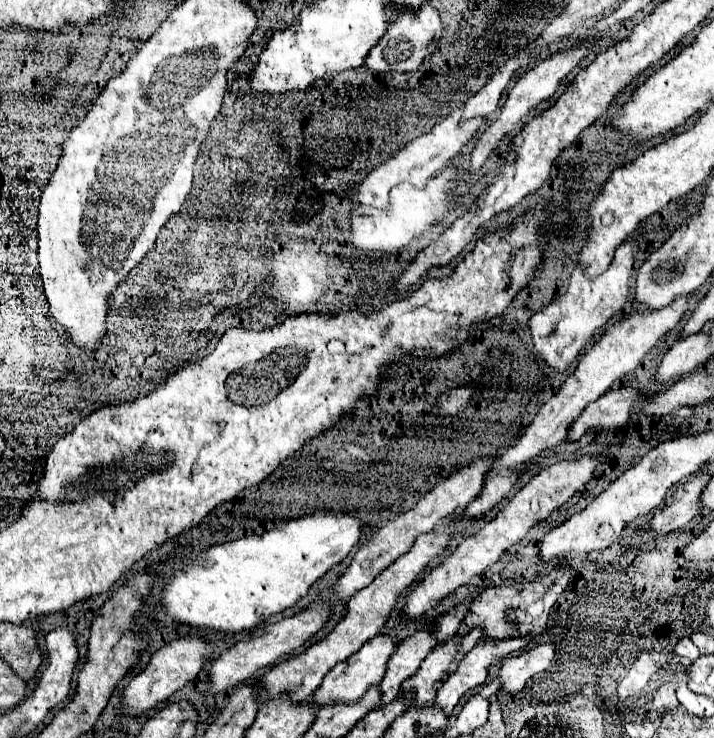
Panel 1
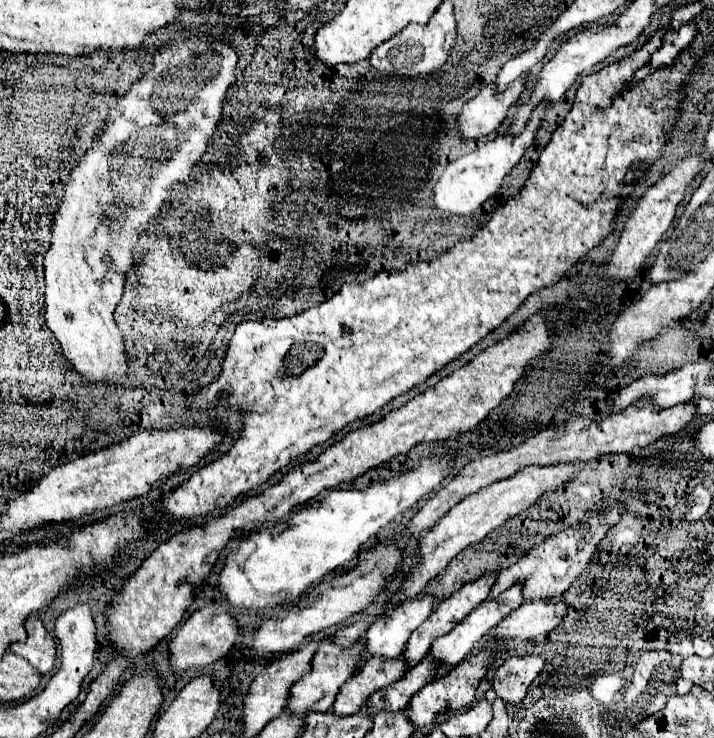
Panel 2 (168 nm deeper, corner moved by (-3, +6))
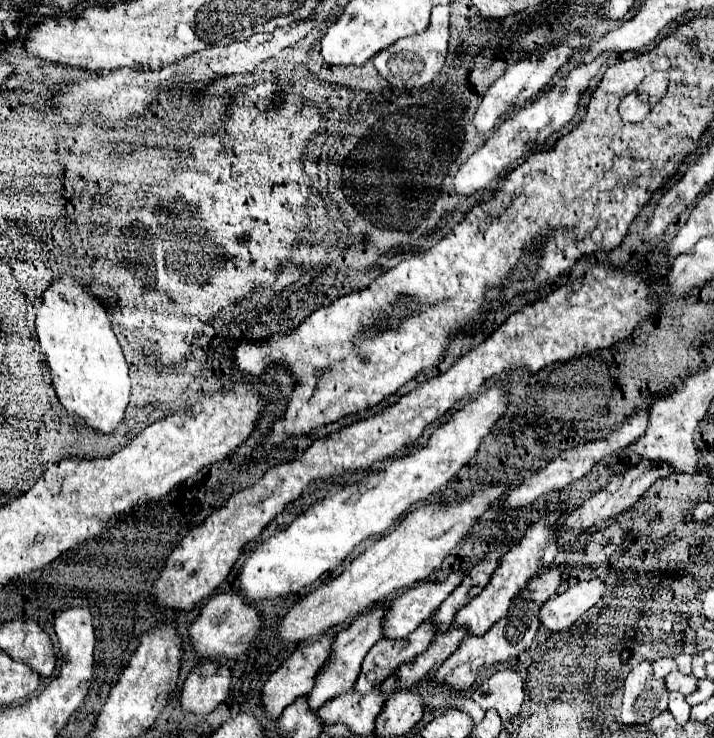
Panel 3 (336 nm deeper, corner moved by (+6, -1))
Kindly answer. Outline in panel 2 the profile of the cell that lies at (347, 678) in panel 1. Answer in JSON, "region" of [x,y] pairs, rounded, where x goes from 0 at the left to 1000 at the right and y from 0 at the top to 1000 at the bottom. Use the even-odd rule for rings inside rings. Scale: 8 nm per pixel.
{"region":[[[606,809],[573,812],[564,814],[550,828],[539,831],[531,841],[525,841],[511,860],[511,882],[514,888],[506,893],[511,898],[522,888],[534,888],[536,893],[553,893],[562,888],[576,858],[601,836],[606,825]]]}

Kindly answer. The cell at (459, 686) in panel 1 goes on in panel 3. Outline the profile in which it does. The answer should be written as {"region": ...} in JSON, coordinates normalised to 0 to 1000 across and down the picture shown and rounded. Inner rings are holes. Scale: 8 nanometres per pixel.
{"region":[[[829,783],[801,794],[790,805],[779,805],[756,827],[759,848],[770,856],[801,848],[818,829],[835,821],[846,802],[849,802],[846,789],[840,783]]]}

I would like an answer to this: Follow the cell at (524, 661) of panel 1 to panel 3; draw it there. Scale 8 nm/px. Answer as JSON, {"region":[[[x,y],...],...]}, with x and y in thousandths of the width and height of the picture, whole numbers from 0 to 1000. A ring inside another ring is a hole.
{"region":[[[720,908],[695,911],[661,935],[661,949],[675,962],[692,959],[703,976],[714,976],[728,965],[734,949],[734,921]]]}

